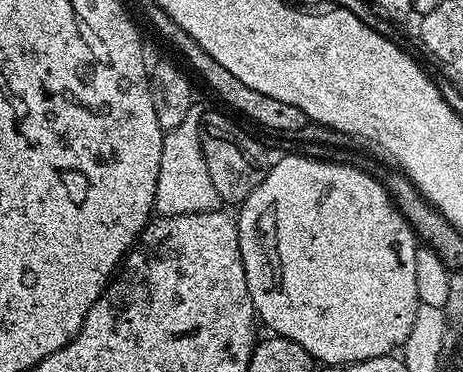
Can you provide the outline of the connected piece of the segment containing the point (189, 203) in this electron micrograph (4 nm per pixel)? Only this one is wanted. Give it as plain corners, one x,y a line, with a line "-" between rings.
192,107
184,115
180,127
165,130
160,151
160,175
156,183
154,207
162,215
181,213
212,213
219,208
216,186
208,176
208,163
204,163
204,151
200,147
200,127
204,114

